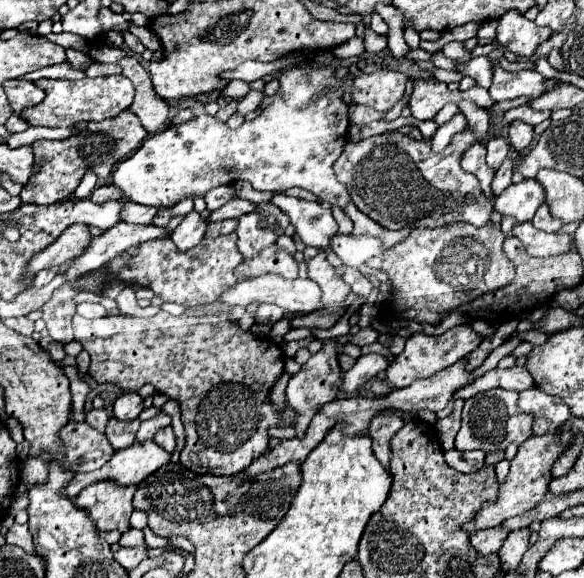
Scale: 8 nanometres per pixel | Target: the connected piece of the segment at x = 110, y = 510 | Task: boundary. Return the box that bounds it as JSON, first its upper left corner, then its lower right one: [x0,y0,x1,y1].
[76,480,136,532]

